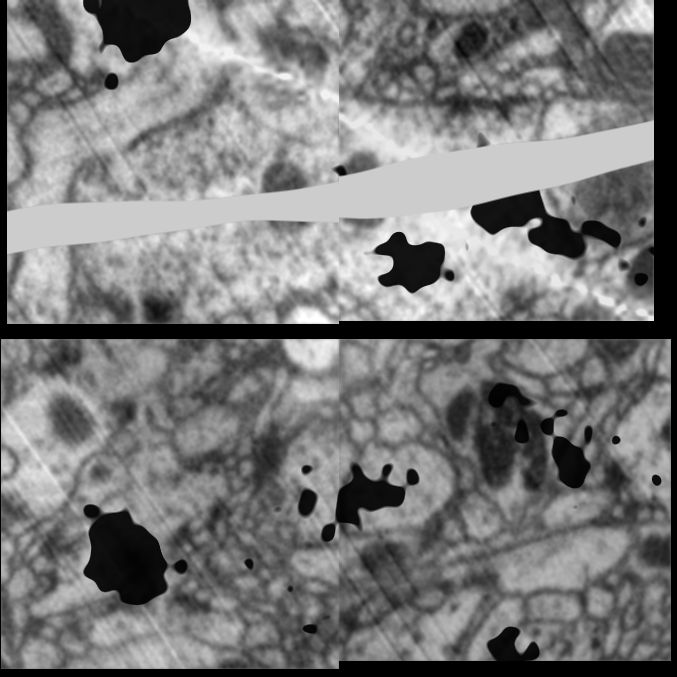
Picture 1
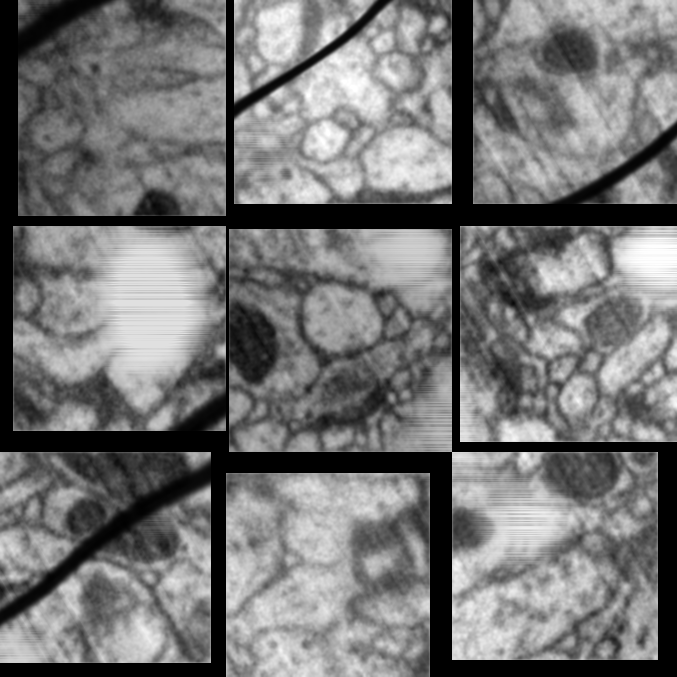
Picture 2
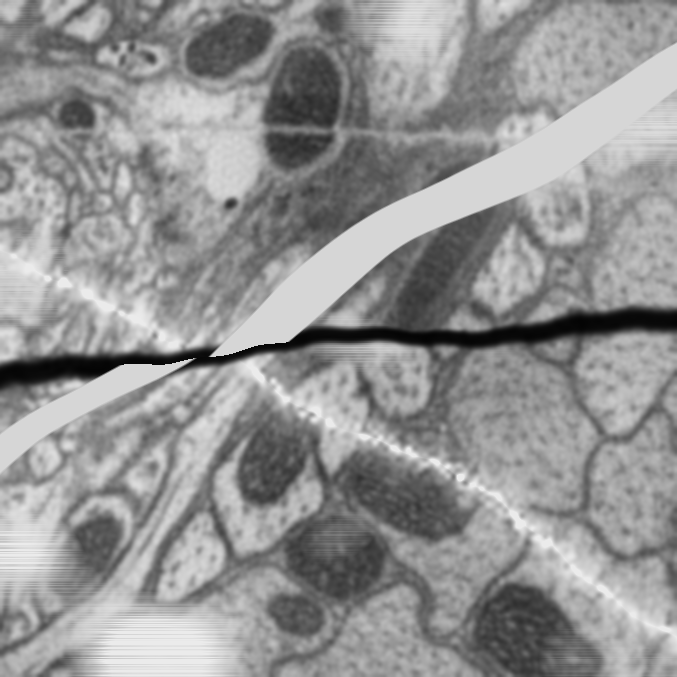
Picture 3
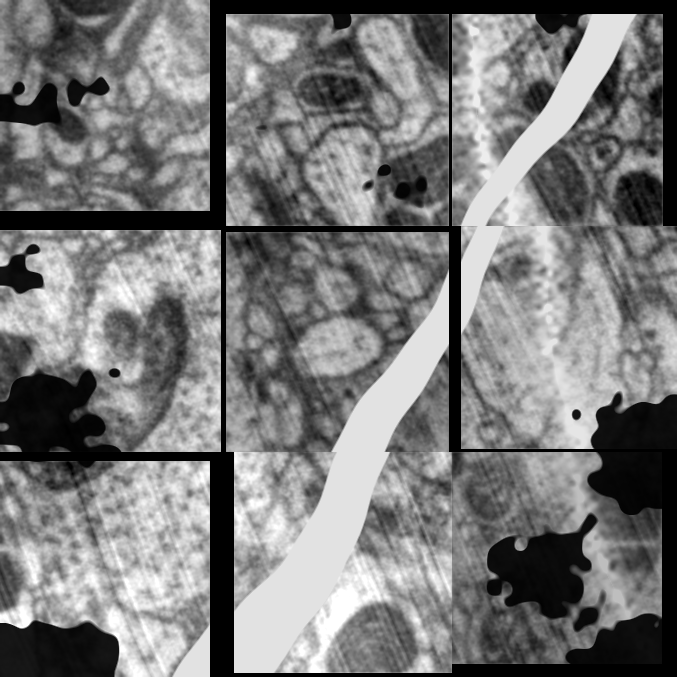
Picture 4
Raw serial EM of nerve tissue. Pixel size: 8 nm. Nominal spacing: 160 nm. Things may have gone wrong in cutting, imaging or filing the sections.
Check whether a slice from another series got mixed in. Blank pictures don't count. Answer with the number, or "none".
3

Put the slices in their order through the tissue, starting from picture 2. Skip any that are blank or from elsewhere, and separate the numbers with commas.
2, 1, 4

